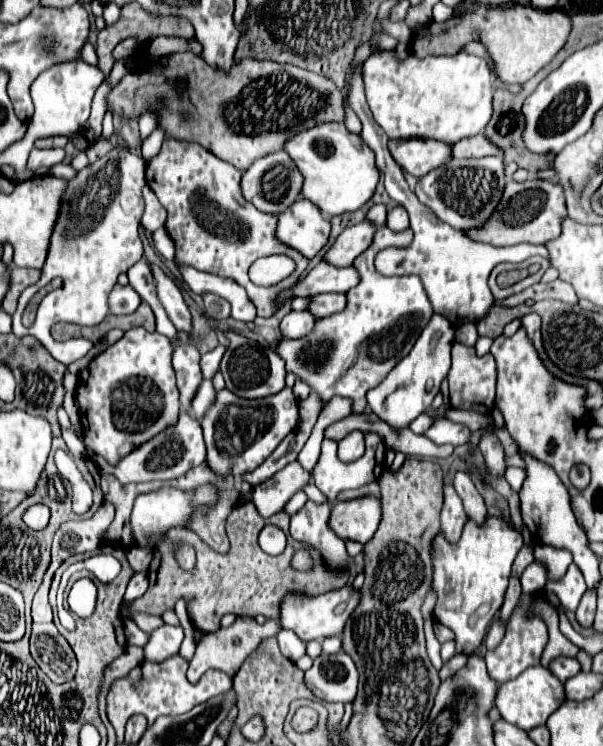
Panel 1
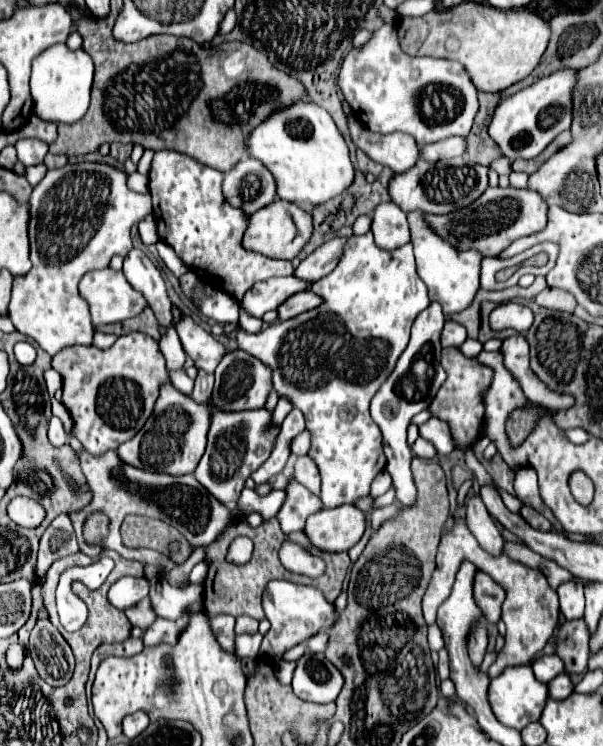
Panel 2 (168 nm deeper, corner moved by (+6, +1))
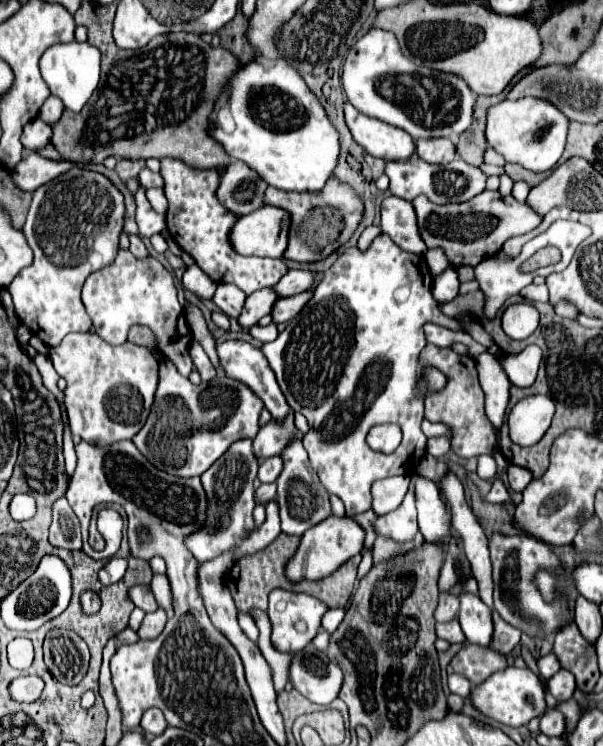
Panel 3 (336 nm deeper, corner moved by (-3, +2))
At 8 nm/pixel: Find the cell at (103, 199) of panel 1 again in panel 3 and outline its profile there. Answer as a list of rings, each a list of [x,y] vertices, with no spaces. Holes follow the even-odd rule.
[[[79,167],[33,191],[23,235],[35,259],[19,271],[7,291],[13,297],[17,319],[45,345],[59,345],[71,331],[89,331],[91,319],[81,301],[81,287],[93,271],[115,259],[123,213],[123,195],[117,187],[105,175]]]

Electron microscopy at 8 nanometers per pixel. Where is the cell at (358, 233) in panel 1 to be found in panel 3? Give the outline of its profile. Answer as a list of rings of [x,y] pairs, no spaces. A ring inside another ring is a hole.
[[[287,271],[283,279],[279,279],[273,289],[279,297],[291,297],[297,293],[307,291],[313,285],[313,273],[309,271]]]

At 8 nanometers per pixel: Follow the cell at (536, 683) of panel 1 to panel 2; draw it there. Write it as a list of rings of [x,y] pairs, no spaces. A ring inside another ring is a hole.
[[[514,666],[504,670],[498,678],[492,678],[490,682],[490,690],[488,690],[488,698],[490,698],[490,706],[492,712],[496,714],[496,718],[510,728],[522,730],[524,726],[528,726],[530,722],[538,722],[542,716],[542,710],[548,702],[548,686],[538,682],[532,668],[530,666]]]

